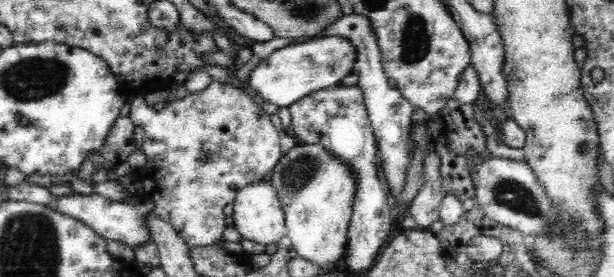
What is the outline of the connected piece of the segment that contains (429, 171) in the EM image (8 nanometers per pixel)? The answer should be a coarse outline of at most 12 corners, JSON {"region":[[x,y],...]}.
{"region":[[425,158],[425,184],[407,214],[417,227],[429,230],[439,220],[439,158]]}

